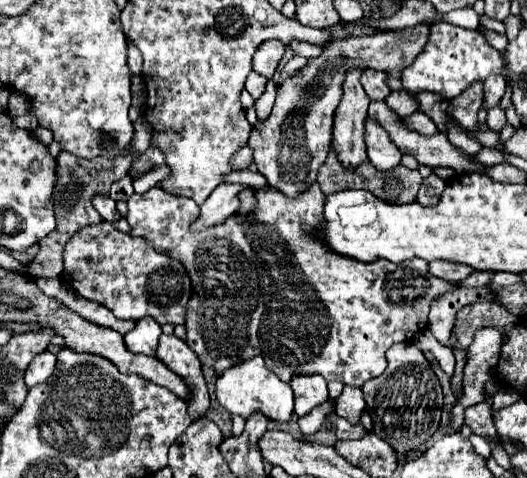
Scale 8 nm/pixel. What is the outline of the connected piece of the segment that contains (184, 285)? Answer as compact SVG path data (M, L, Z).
M102 221L98 225L90 225L80 229L64 249L64 273L62 283L76 291L84 299L92 299L104 307L108 307L118 319L132 319L138 321L140 317L154 317L160 325L184 325L186 323L186 303L190 301L190 277L186 267L180 261L174 261L168 253L154 249L144 237L134 237L128 233L118 231L112 223Z

